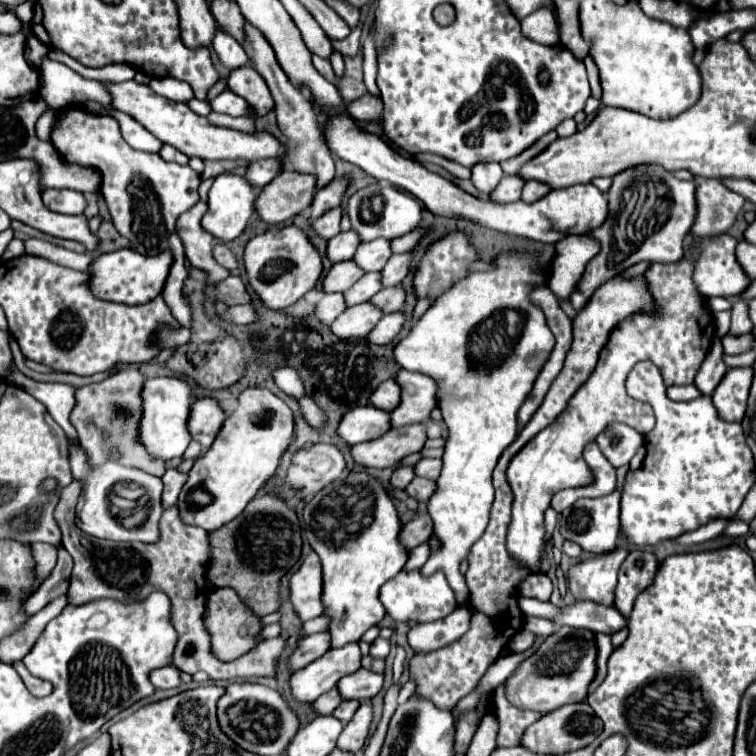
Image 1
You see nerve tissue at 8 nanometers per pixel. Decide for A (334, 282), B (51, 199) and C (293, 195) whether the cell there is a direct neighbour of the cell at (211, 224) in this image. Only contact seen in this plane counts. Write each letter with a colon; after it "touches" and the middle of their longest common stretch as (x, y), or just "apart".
A: apart
B: apart
C: touches (255, 203)

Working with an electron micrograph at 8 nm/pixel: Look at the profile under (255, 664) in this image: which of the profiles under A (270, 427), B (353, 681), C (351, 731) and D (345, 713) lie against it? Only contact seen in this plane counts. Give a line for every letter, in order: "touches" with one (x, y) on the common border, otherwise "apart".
A: touches (188, 523)
B: apart
C: apart
D: apart

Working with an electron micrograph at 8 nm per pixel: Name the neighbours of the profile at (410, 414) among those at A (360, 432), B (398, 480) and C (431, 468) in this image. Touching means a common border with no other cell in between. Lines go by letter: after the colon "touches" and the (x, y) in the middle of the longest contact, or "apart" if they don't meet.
A: touches (390, 420)
B: apart
C: apart

